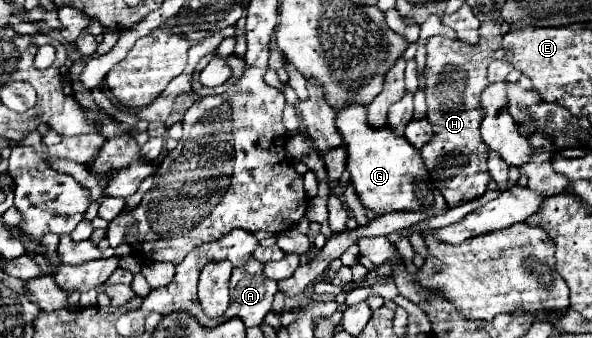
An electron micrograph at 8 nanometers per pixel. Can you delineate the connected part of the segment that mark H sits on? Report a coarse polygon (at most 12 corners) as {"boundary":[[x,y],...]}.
{"boundary":[[500,22],[480,44],[428,40],[420,154],[450,206],[490,180],[480,92]]}

